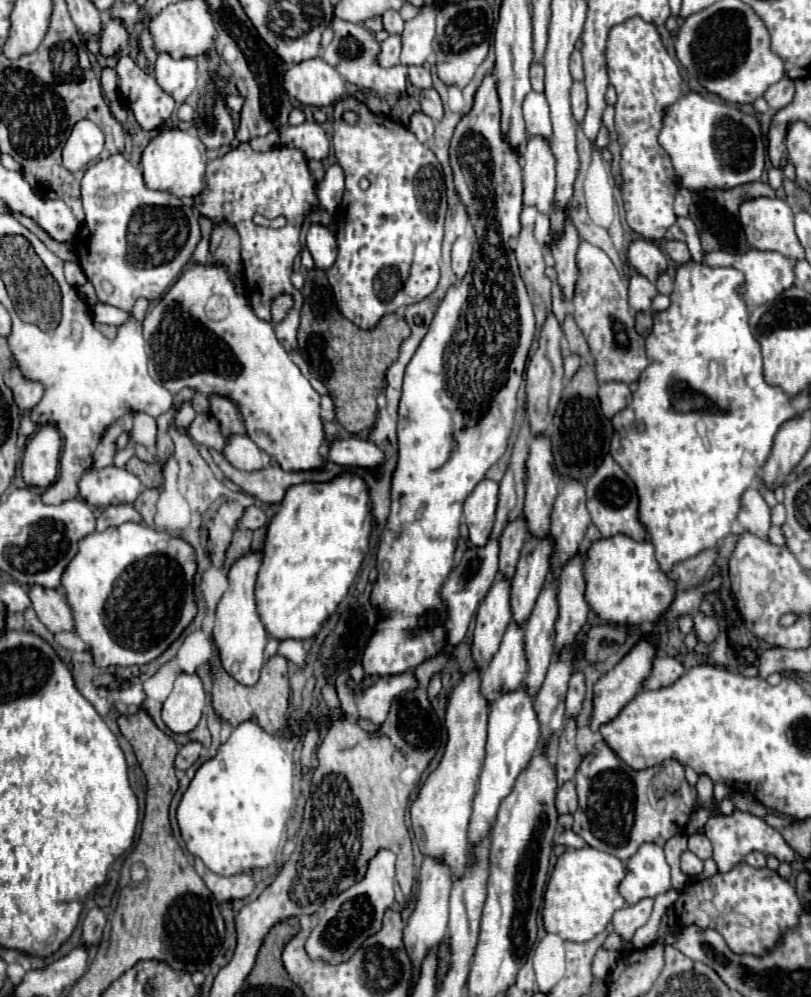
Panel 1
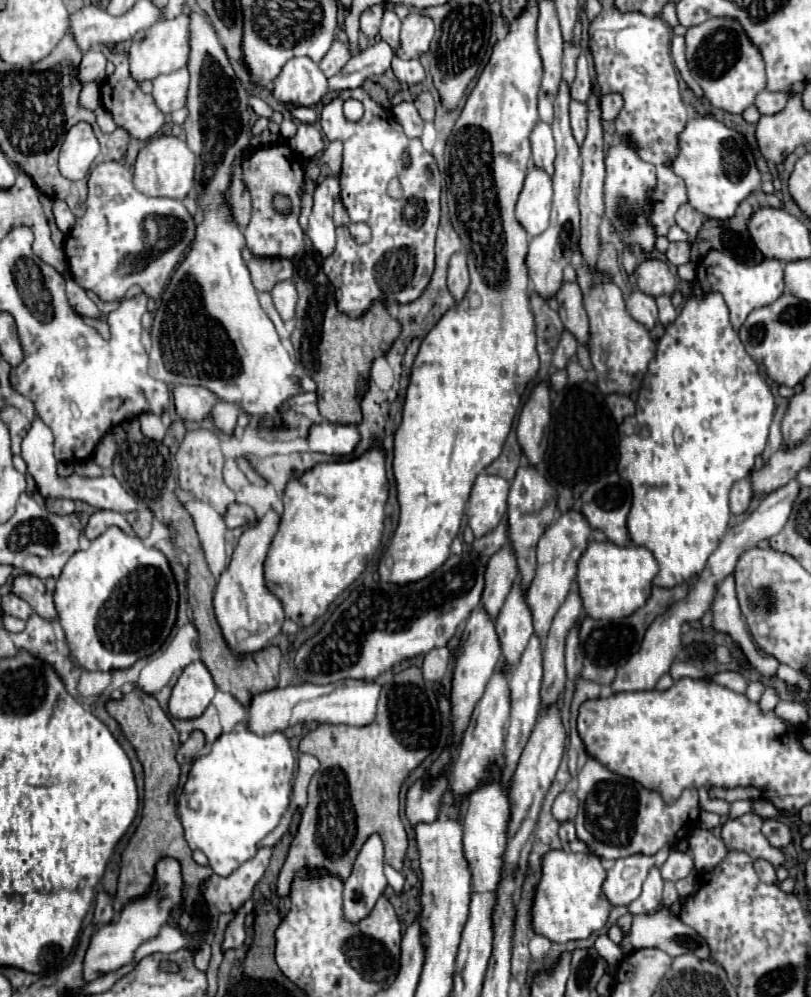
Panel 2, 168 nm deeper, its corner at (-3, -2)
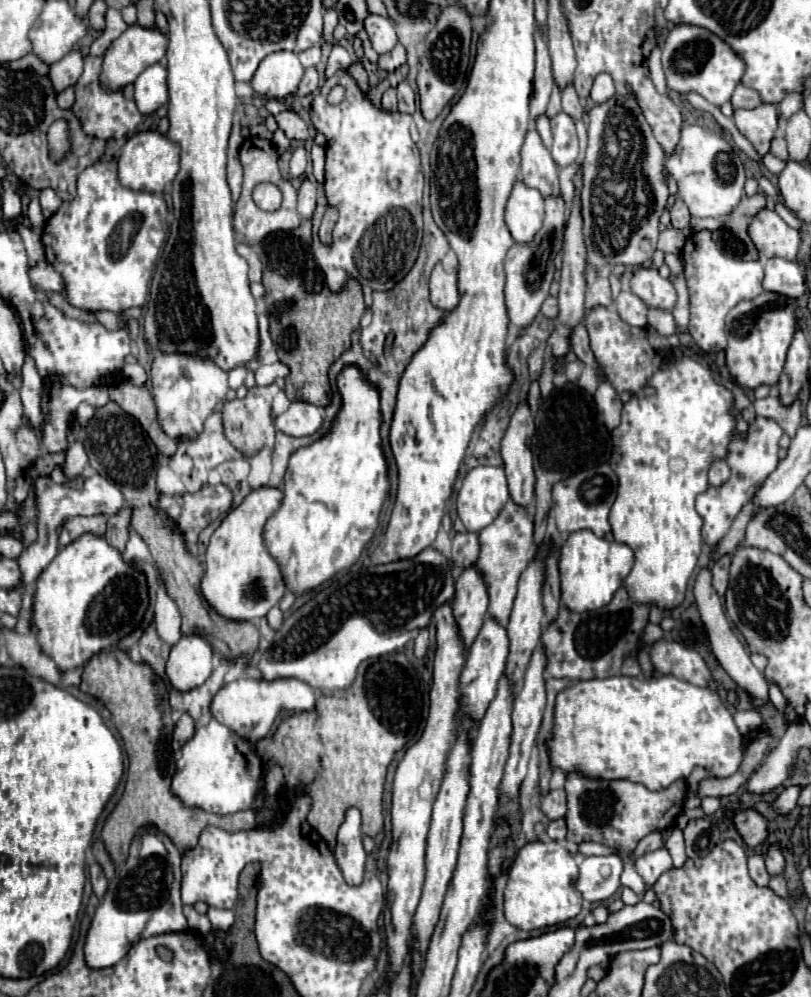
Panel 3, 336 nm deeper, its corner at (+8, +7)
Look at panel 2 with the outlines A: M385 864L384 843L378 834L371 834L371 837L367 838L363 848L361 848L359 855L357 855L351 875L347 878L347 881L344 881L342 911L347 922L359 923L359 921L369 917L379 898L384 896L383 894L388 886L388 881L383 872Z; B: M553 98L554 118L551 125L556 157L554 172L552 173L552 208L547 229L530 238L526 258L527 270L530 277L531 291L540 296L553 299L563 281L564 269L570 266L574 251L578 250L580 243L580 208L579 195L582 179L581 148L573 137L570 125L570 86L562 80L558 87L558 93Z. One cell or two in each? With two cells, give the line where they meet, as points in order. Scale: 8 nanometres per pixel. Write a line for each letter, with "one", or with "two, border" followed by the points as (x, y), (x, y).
A: one
B: one

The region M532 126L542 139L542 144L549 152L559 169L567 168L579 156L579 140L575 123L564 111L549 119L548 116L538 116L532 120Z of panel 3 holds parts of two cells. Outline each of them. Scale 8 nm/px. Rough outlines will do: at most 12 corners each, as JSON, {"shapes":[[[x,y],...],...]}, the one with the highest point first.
{"shapes":[[[564,111],[550,119],[549,152],[559,169],[579,156],[575,123]],[[538,116],[532,126],[540,135],[543,146],[550,149],[553,134],[548,116]]]}

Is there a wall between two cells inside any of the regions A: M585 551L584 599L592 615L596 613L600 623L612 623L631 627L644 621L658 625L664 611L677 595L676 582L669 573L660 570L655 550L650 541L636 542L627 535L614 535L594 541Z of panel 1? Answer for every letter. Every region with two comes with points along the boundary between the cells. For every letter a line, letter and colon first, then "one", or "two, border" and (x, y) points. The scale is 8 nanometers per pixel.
A: one

